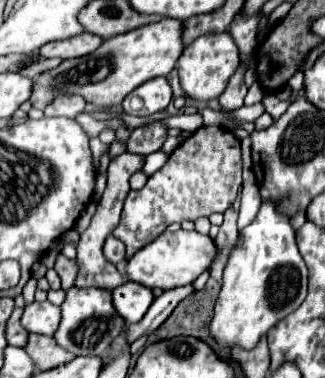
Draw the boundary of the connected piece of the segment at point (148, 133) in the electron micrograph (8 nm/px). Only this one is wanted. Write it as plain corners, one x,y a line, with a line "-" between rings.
153,122
149,126
137,128
129,136
127,150
137,152
137,154
145,154
145,156
151,152
157,152
167,138
167,130
169,128
163,122

